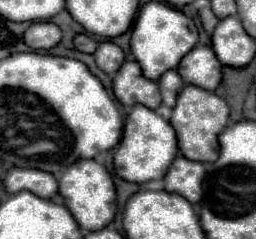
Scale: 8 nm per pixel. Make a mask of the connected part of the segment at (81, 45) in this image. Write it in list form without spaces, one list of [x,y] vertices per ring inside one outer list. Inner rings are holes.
[[[76,35],[74,37],[74,47],[78,51],[84,51],[84,53],[94,53],[96,47],[98,47],[98,41],[90,35]]]

